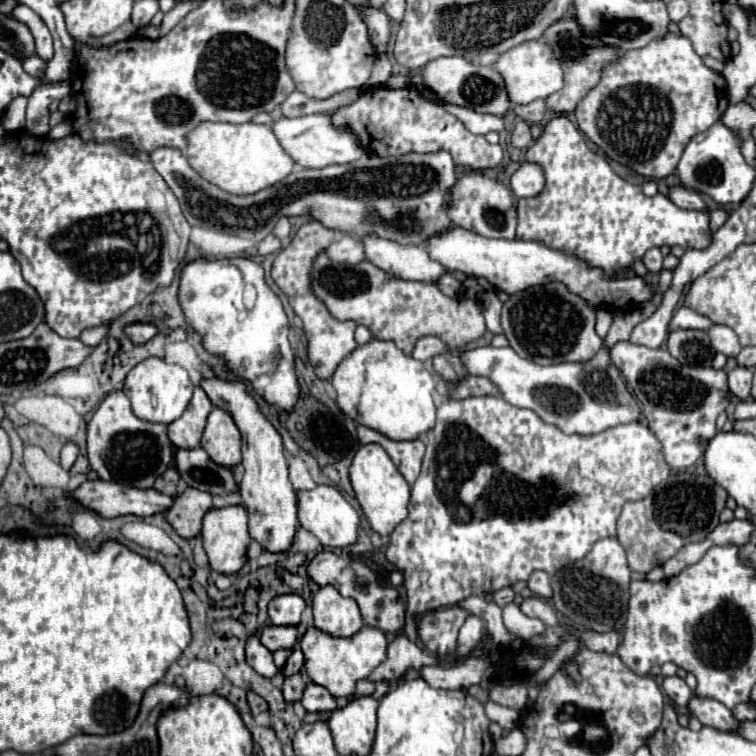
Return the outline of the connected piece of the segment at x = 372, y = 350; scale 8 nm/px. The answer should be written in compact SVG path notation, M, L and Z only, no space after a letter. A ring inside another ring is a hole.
M371 340L365 346L359 346L353 350L353 356L347 356L337 372L331 378L331 384L337 390L337 404L339 408L351 416L357 424L369 426L381 434L385 434L391 440L417 440L423 434L427 434L435 426L435 376L427 370L427 366L413 356L407 356L401 352L393 342L383 340Z

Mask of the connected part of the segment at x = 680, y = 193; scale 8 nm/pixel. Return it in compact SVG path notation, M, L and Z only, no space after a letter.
M671 186L669 200L679 208L707 208L701 194L697 194L695 190L687 190L685 186Z

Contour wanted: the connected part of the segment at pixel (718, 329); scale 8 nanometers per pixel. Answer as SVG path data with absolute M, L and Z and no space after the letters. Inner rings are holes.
M715 324L709 330L709 338L711 338L713 348L717 352L725 354L725 356L737 356L737 352L741 350L741 344L737 340L737 334L731 328L725 328L721 324Z

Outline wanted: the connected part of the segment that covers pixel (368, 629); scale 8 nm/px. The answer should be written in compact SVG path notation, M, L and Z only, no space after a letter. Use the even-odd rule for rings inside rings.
M311 626L299 646L305 654L305 670L309 680L325 686L333 698L351 698L355 694L357 680L367 678L385 660L387 638L379 628L373 626L365 626L361 632L349 638L335 638Z

